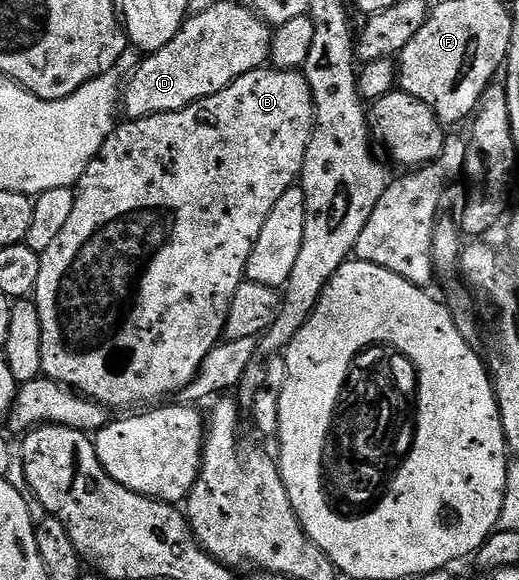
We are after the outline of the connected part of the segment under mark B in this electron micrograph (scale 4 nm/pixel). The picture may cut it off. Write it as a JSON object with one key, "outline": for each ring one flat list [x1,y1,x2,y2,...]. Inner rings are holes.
{"outline":[[276,68,247,72,239,76,239,80,223,88,223,92,215,92,215,96,207,96,182,110,152,114,114,125,113,131,101,145,101,150,89,161,83,176,75,183,75,208,67,219,63,232,59,232,57,239,51,243,51,248,40,254,41,267,35,301,43,332,42,375,76,390,83,398,101,402,110,408,145,408,150,404,172,399,169,398,172,394,180,395,199,372,211,348,222,341,233,297,239,284,246,281,245,269,251,248,255,248,255,240,259,240,259,232,263,232,263,224,267,224,271,208,279,204,279,196,298,185,312,131,313,97,304,73]]}

